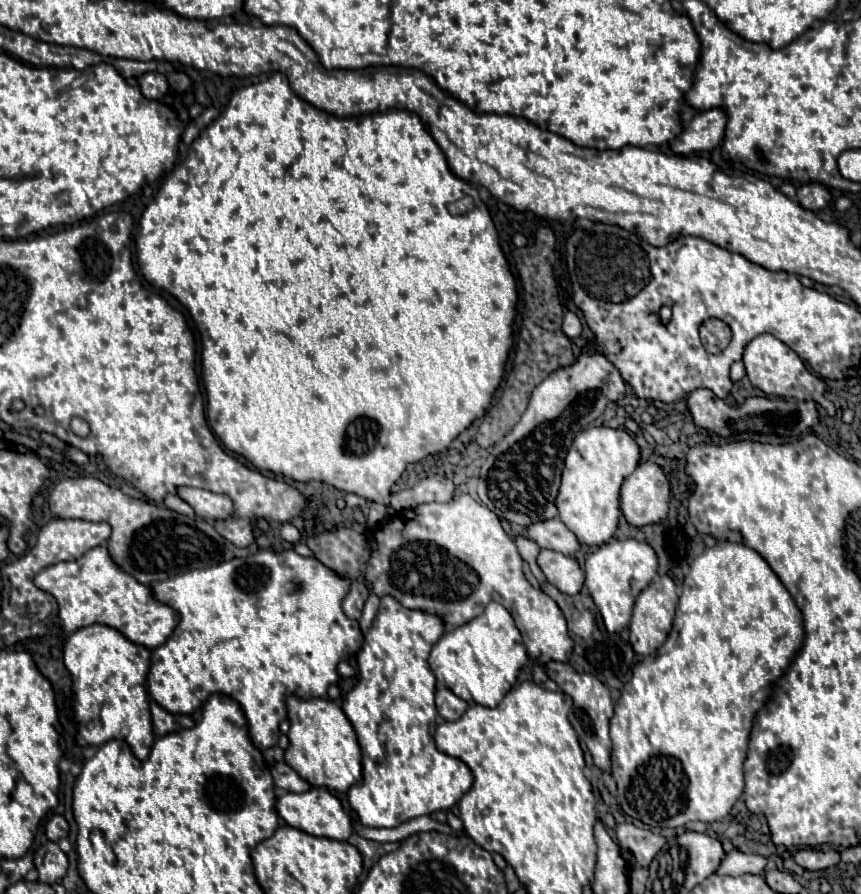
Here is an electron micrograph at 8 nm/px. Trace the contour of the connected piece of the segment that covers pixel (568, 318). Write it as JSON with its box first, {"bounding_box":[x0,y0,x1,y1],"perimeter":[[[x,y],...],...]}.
{"bounding_box":[562,311,582,339],"perimeter":[[[568,311],[568,313],[564,315],[564,325],[562,325],[562,329],[564,329],[564,333],[566,333],[570,339],[574,339],[574,337],[578,337],[578,335],[582,333],[582,323],[580,323],[580,319],[576,317],[576,313]]]}

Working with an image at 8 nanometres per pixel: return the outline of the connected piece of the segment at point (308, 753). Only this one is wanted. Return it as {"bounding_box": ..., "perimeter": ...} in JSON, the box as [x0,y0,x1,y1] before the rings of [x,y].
{"bounding_box":[286,699,362,793],"perimeter":[[[288,699],[290,717],[290,747],[286,749],[286,763],[312,787],[326,787],[330,791],[346,793],[352,785],[362,781],[362,751],[356,733],[344,711],[330,699]]]}

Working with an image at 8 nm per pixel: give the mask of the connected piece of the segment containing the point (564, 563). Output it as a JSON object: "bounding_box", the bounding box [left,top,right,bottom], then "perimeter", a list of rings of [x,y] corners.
{"bounding_box":[538,549,584,595],"perimeter":[[[542,549],[538,557],[538,565],[546,579],[556,585],[560,593],[566,595],[578,595],[584,587],[584,573],[574,557],[566,557],[562,553]]]}

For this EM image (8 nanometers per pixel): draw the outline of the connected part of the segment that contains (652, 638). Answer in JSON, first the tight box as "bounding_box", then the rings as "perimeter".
{"bounding_box":[629,575,677,657],"perimeter":[[[668,575],[656,578],[656,581],[652,581],[638,595],[638,599],[634,603],[634,611],[632,611],[632,621],[629,624],[629,642],[632,643],[632,647],[638,655],[648,657],[666,641],[666,637],[672,629],[677,601],[676,583]]]}

